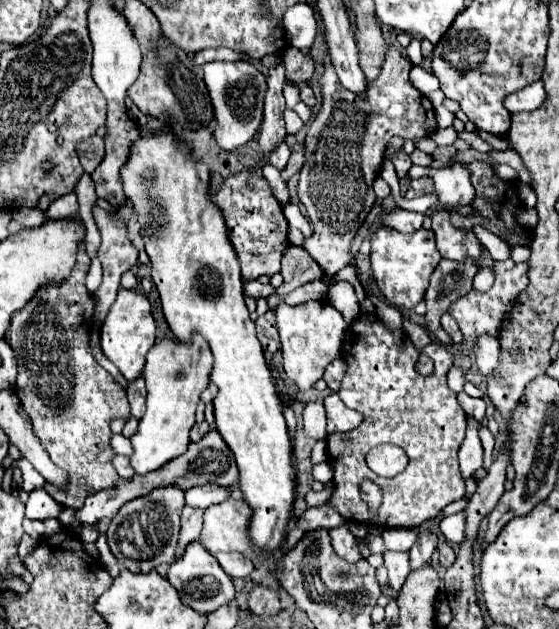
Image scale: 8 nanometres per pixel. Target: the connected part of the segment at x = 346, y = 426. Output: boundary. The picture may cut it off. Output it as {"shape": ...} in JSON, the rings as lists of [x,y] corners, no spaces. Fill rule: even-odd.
{"shape":[[[329,394],[323,400],[323,404],[325,404],[325,410],[327,410],[327,434],[349,432],[363,422],[363,414],[347,408],[343,404],[343,400],[339,398],[339,394]]]}

